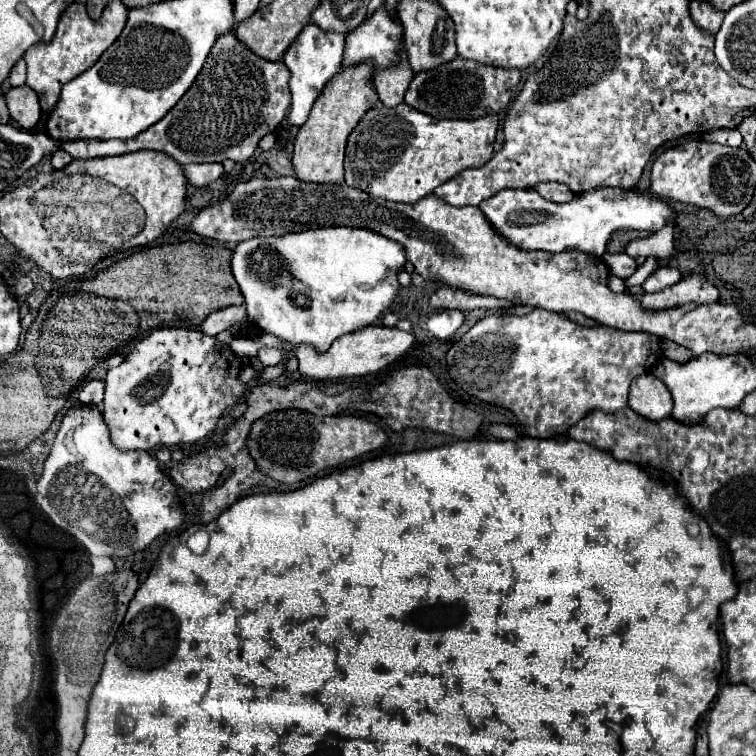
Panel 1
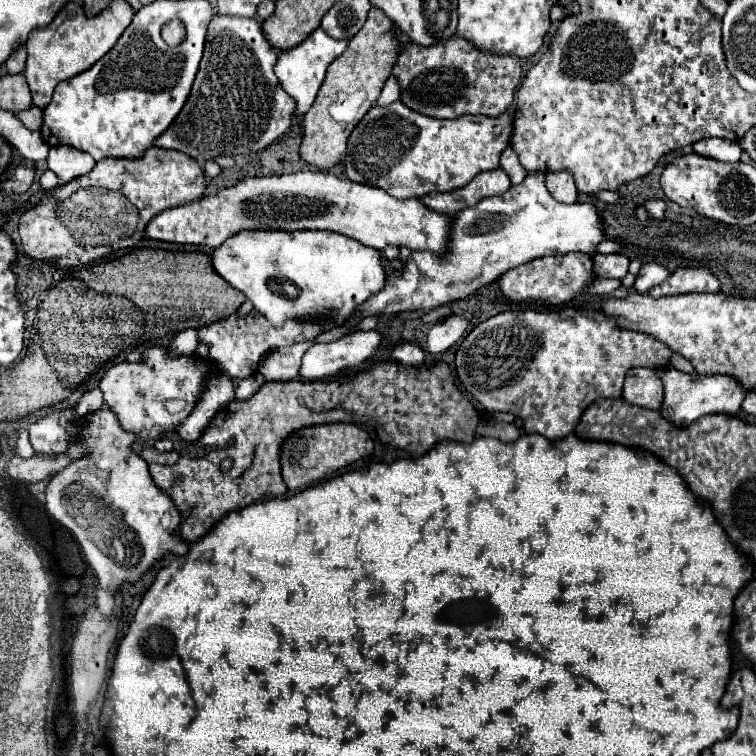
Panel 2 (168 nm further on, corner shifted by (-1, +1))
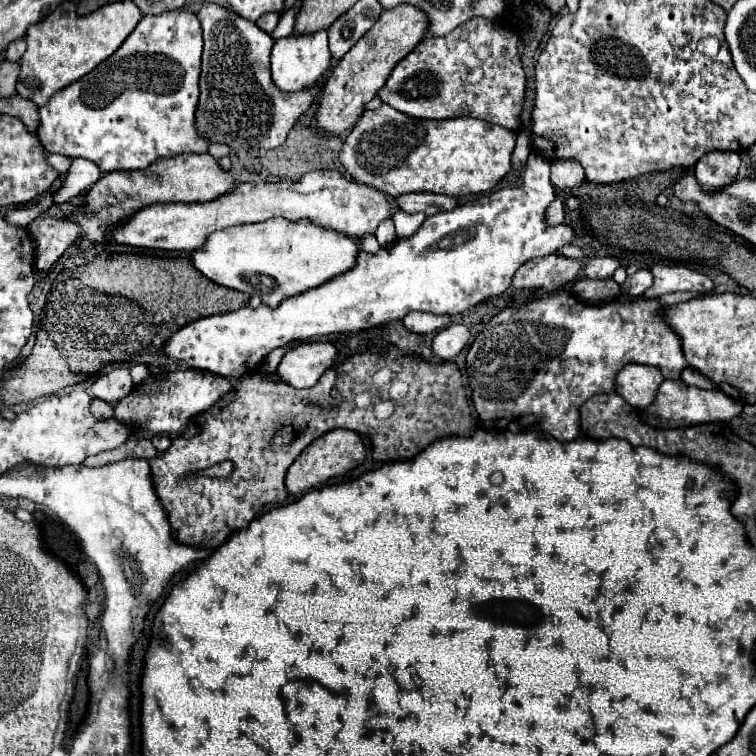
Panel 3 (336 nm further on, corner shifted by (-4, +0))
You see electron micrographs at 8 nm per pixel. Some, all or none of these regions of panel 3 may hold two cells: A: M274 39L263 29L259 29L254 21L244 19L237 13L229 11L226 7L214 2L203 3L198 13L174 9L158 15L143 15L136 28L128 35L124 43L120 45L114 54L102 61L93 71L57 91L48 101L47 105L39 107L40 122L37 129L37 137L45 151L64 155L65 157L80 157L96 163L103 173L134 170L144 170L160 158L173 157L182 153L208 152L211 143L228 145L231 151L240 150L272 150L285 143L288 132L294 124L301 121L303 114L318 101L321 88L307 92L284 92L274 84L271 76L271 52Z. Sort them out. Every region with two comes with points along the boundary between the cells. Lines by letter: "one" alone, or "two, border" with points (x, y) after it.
A: two, border (197, 13), (202, 29), (202, 53), (194, 127), (210, 144)

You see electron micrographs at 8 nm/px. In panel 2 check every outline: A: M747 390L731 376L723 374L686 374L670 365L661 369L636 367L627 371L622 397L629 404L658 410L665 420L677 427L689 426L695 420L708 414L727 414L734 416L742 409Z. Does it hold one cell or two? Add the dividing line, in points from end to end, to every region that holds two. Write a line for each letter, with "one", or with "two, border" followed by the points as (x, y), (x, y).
A: two, border (657, 369), (656, 372), (663, 389), (663, 398), (659, 410)

